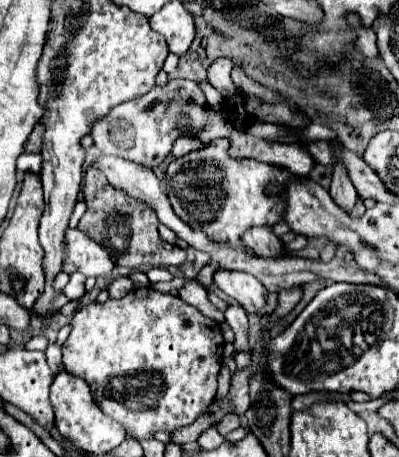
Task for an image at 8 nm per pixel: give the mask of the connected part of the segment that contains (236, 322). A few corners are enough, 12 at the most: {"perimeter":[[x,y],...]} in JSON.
{"perimeter":[[229,304],[225,322],[235,332],[235,350],[247,350],[247,314]]}

